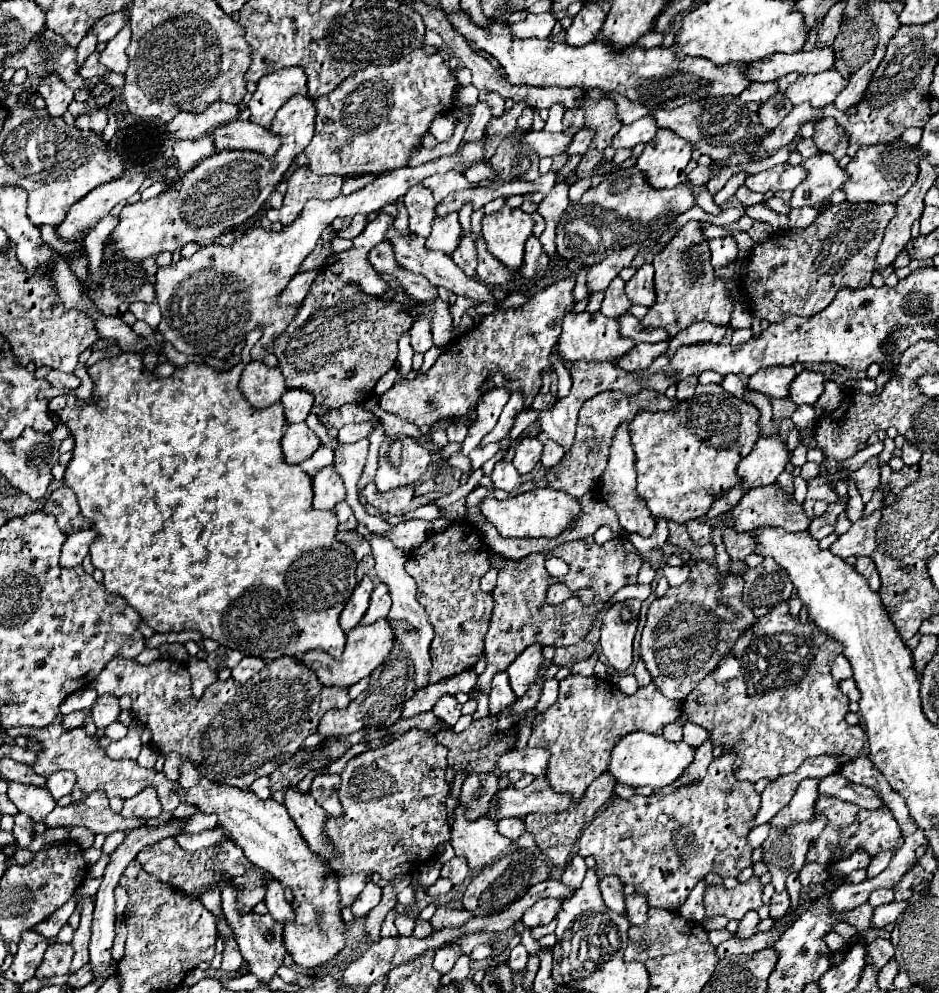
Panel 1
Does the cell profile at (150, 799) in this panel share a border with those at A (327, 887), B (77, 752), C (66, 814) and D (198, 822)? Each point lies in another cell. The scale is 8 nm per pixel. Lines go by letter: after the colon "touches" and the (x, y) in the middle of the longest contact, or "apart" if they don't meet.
A: apart
B: touches (144, 788)
C: touches (131, 817)
D: apart

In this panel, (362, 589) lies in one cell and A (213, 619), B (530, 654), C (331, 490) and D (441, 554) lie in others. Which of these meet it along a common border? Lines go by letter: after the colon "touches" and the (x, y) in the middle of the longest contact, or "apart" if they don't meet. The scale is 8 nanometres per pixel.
A: touches (344, 607)
B: apart
C: apart
D: apart

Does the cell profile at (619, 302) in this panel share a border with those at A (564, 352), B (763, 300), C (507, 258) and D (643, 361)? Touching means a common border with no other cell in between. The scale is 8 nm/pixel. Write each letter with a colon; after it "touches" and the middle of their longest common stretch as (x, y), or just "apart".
A: touches (608, 316)
B: apart
C: apart
D: apart

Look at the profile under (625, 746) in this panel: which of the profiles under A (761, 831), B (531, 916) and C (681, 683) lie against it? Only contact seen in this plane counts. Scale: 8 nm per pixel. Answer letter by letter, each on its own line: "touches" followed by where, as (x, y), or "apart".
A: apart
B: apart
C: apart

